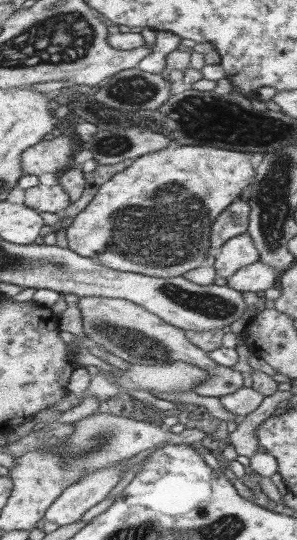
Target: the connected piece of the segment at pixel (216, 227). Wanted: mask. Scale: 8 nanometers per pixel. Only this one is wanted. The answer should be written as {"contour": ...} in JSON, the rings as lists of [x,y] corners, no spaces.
{"contour":[[[242,199],[231,203],[222,211],[212,224],[212,247],[220,247],[229,239],[246,232],[249,226],[250,212],[249,202],[243,202]]]}

